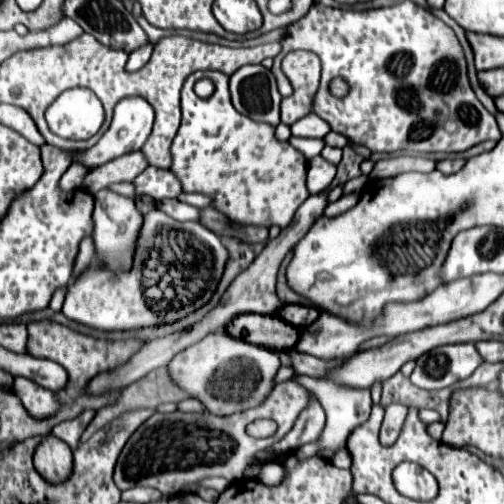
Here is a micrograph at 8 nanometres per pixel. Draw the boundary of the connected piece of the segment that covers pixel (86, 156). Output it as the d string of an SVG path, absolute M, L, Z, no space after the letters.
M126 97L114 107L114 117L112 117L112 123L110 123L108 131L100 137L100 141L92 149L76 153L76 161L84 163L88 167L98 167L100 163L106 163L106 161L110 161L114 157L124 155L124 153L138 151L144 145L144 141L148 139L148 135L152 131L152 123L154 123L154 109L148 105L146 99Z

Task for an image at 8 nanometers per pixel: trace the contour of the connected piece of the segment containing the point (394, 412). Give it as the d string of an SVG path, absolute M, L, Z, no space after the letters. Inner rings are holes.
M388 405L386 407L386 415L384 415L384 421L382 421L382 429L380 429L380 443L382 445L392 445L400 431L402 431L402 425L404 425L404 419L408 415L408 409L404 405Z

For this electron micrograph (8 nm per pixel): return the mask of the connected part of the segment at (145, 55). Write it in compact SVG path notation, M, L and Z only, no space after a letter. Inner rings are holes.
M144 45L144 47L136 49L136 51L132 51L126 63L126 70L130 72L138 71L140 67L144 67L148 63L150 55L152 55L152 45Z

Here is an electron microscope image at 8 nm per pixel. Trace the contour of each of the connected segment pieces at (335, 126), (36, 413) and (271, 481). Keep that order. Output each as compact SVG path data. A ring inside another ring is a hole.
M402 1L392 7L380 7L370 11L342 11L314 3L310 11L286 27L286 35L280 41L282 51L274 57L272 73L278 81L282 97L290 95L290 81L284 77L280 63L288 51L306 49L322 61L322 81L316 91L314 113L330 123L332 131L338 131L354 145L364 145L370 151L394 153L394 151L416 151L416 153L456 153L466 151L486 139L498 141L502 137L496 119L480 105L470 89L466 75L466 59L454 31L436 19L430 11L422 9L412 1ZM334 77L344 77L350 85L350 93L336 99L328 93L328 83Z
M26 377L14 379L14 393L20 397L28 413L36 419L44 419L60 409L60 401L52 391L42 389L40 385L36 385L34 381Z
M268 463L260 473L260 481L264 481L264 485L280 485L284 477L286 477L286 467L282 467L280 463Z

